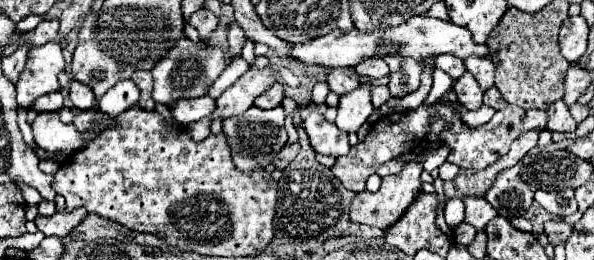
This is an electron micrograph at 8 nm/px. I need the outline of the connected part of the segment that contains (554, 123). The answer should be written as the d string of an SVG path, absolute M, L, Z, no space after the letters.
M557 100L555 104L551 104L551 108L547 108L549 114L549 124L547 130L555 130L555 132L575 132L577 122L573 120L569 106L563 100Z

